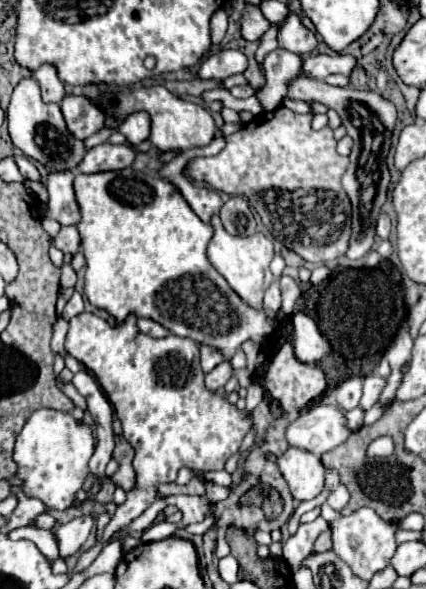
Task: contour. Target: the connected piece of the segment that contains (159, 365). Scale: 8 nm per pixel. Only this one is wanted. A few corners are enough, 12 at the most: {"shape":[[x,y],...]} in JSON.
{"shape":[[83,311],[65,349],[135,449],[135,489],[81,571],[181,467],[223,469],[253,427],[205,387],[199,343]]}

